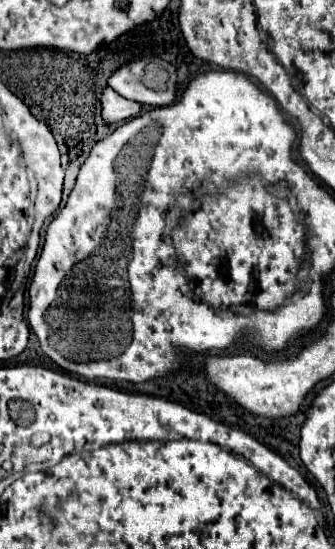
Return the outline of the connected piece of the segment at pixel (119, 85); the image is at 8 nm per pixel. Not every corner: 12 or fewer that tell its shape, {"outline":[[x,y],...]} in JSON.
{"outline":[[160,57],[118,67],[108,85],[142,105],[176,99],[176,67]]}

